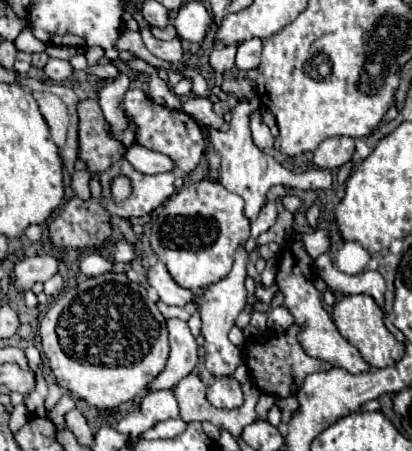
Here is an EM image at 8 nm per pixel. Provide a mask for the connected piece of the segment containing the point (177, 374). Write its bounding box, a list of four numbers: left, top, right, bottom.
[150,318,198,390]

